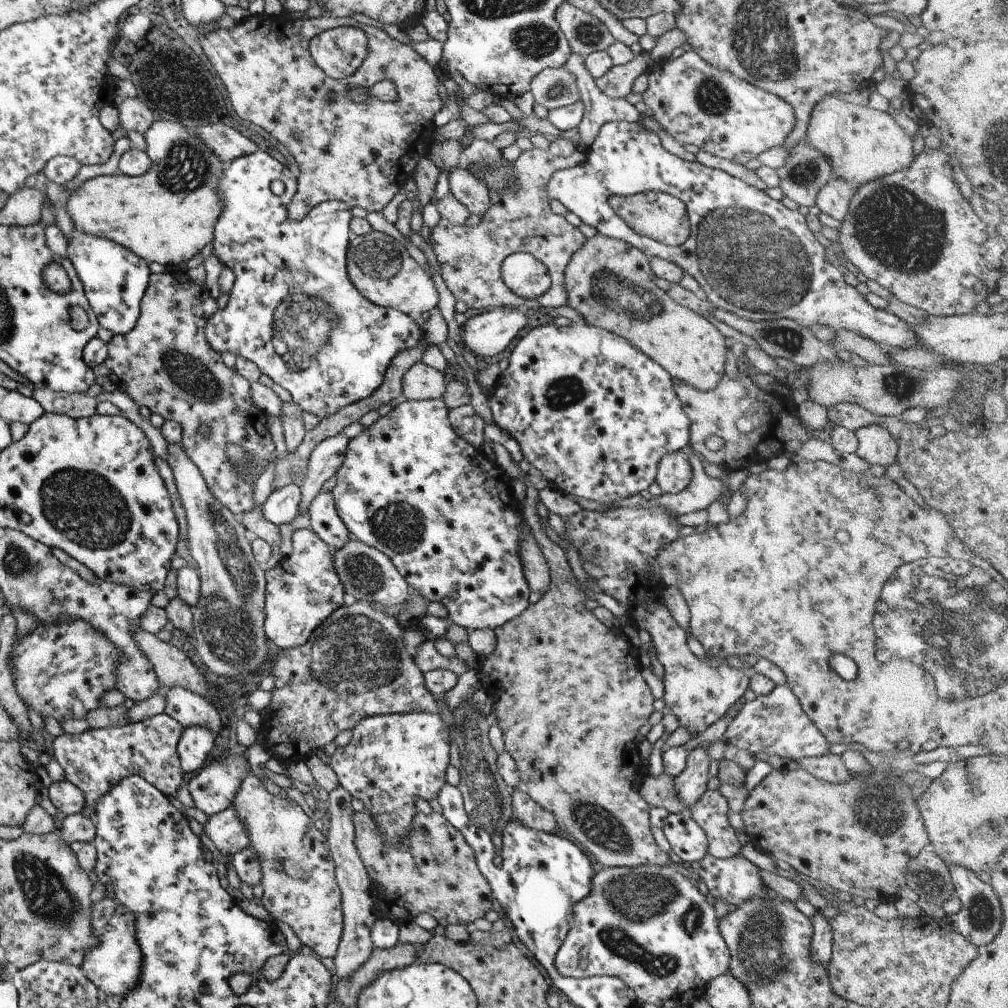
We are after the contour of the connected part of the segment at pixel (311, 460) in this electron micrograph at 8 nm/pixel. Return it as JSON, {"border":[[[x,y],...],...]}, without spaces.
{"border":[[[343,433],[327,437],[312,448],[307,461],[307,472],[299,486],[300,503],[299,510],[304,510],[319,493],[321,484],[330,476],[337,475],[336,470],[341,466],[344,452],[348,443]]]}

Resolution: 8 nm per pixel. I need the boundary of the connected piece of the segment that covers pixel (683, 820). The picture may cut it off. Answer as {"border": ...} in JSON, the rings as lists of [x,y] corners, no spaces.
{"border":[[[669,813],[662,822],[665,840],[672,850],[671,856],[679,865],[685,867],[706,853],[705,833],[690,816]]]}

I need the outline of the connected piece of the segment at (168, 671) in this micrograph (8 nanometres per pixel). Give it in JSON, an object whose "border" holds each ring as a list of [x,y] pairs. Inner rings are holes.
{"border":[[[133,629],[132,637],[152,666],[161,691],[181,687],[206,699],[216,698],[218,688],[207,682],[181,648],[163,643],[143,629]]]}

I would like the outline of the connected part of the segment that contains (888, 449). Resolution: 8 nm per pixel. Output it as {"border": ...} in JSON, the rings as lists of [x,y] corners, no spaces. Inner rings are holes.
{"border":[[[867,425],[854,431],[858,440],[856,455],[870,465],[886,468],[895,462],[898,446],[885,429]]]}

